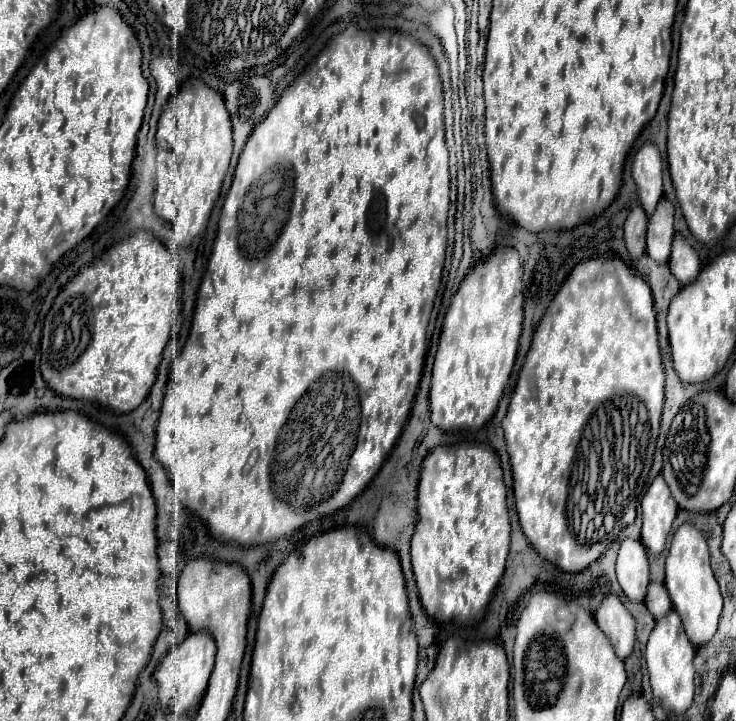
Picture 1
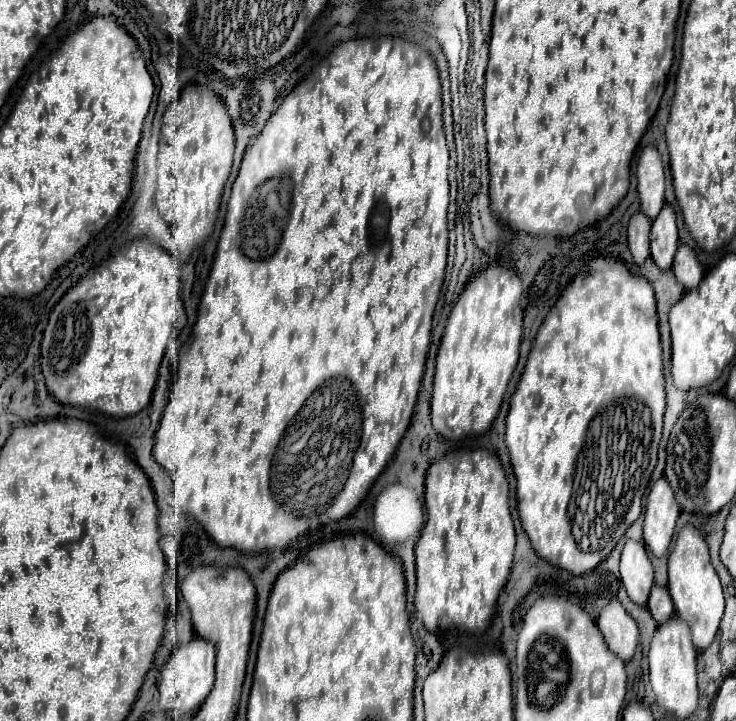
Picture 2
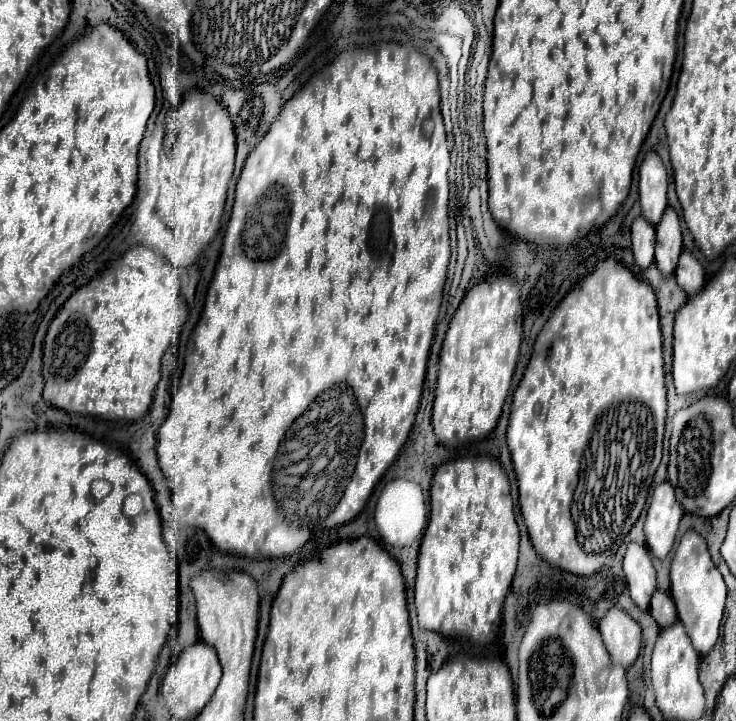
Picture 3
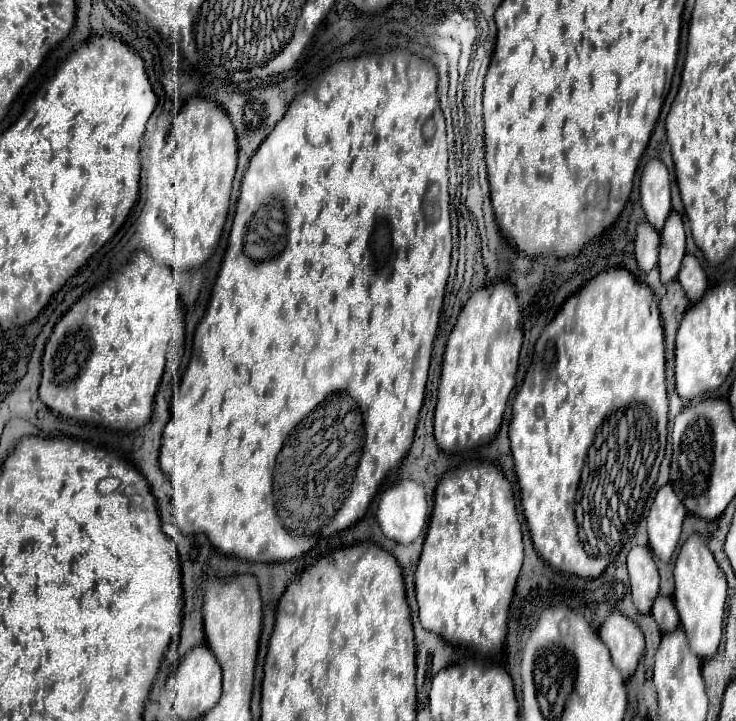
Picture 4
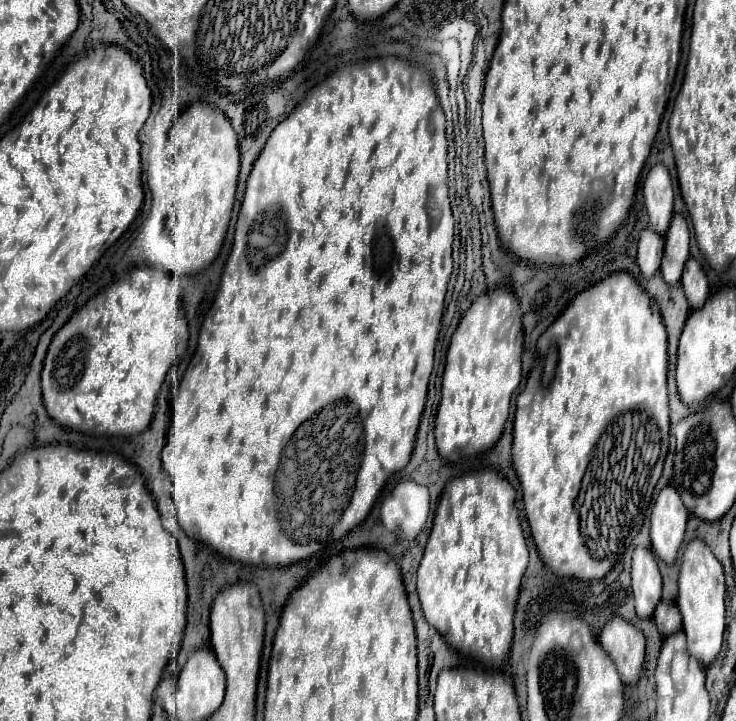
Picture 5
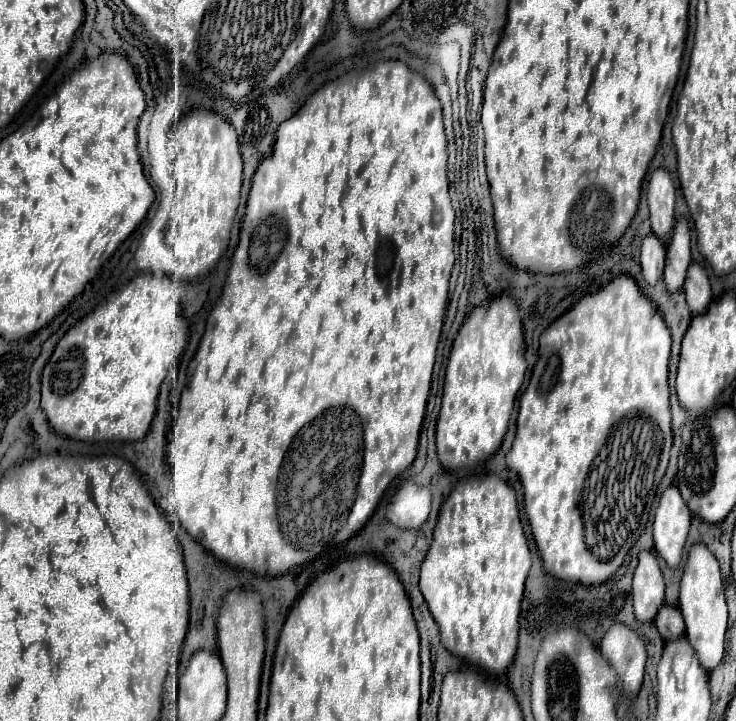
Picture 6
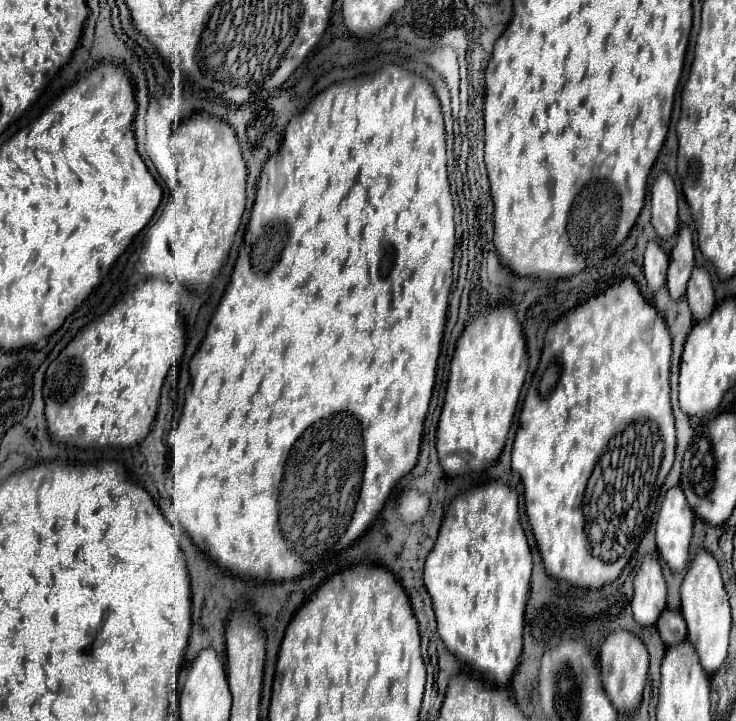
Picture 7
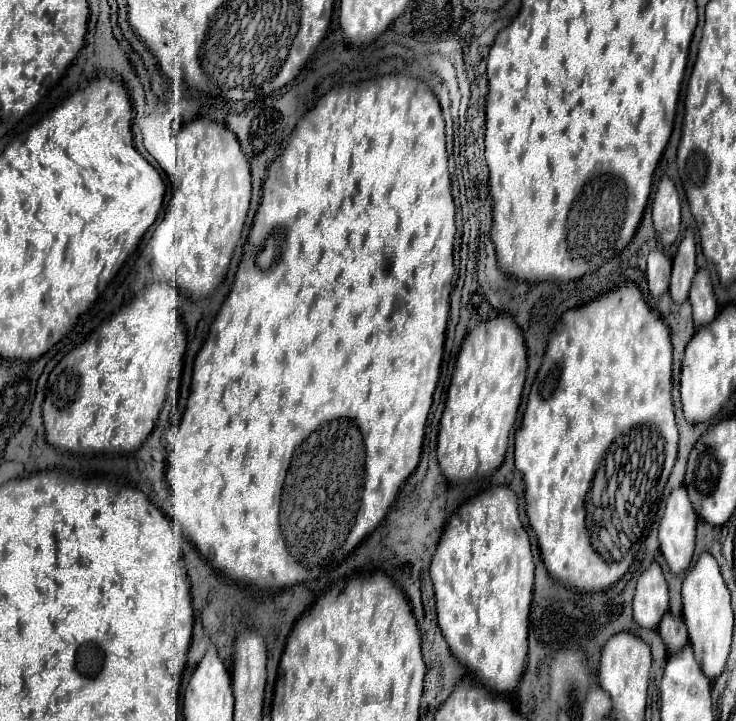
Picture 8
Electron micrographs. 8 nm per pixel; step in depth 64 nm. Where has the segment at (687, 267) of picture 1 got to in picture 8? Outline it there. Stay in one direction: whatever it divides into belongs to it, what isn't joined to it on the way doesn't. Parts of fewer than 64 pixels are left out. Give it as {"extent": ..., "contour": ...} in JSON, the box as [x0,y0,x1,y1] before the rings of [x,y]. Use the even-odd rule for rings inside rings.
{"extent":[688,270,718,326],"contour":[[[698,270],[696,272],[696,276],[692,280],[688,300],[692,304],[696,326],[704,326],[704,324],[712,322],[712,318],[718,312],[718,304],[716,304],[716,298],[714,298],[712,280],[710,280],[708,270]]]}

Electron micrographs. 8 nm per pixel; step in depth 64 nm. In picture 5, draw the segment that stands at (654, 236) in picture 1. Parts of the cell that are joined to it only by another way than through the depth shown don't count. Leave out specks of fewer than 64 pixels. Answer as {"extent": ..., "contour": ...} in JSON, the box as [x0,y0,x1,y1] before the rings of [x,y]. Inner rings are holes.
{"extent":[660,214,690,284],"contour":[[[674,214],[670,228],[666,232],[664,256],[662,256],[662,266],[660,266],[660,272],[666,284],[680,282],[684,262],[688,260],[688,242],[690,242],[690,232],[688,232],[688,224],[684,216]]]}

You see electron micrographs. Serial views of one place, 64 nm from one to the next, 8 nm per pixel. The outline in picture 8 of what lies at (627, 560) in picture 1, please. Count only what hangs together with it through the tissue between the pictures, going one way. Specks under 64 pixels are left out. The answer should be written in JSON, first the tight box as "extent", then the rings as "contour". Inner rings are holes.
{"extent":[634,562,668,628],"contour":[[[658,562],[640,574],[634,594],[634,620],[642,628],[656,628],[660,618],[668,612],[668,586]]]}

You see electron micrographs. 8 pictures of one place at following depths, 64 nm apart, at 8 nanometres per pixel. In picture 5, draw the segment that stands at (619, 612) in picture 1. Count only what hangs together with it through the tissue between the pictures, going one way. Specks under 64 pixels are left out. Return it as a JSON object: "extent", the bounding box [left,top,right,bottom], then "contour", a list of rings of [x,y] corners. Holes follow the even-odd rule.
{"extent":[598,616,644,684],"contour":[[[614,616],[598,640],[620,670],[624,684],[636,684],[644,664],[644,634],[622,616]]]}

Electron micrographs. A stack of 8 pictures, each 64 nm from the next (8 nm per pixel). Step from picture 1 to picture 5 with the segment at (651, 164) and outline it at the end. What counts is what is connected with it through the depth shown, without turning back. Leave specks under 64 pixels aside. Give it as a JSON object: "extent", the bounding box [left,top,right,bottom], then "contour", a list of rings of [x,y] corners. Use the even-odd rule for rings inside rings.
{"extent":[642,164,674,234],"contour":[[[654,164],[648,170],[648,176],[642,186],[642,194],[644,194],[644,206],[652,230],[664,234],[668,230],[668,222],[672,218],[672,204],[674,204],[672,182],[668,168],[664,164]]]}

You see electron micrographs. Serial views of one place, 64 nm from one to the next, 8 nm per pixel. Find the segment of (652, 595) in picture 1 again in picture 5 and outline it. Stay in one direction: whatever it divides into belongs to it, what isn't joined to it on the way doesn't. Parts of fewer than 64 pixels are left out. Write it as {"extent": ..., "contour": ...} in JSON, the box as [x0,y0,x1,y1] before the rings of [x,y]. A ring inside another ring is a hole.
{"extent":[654,600,682,636],"contour":[[[660,600],[656,610],[654,610],[654,622],[660,630],[662,636],[674,634],[676,630],[682,628],[682,618],[680,618],[680,610],[674,602],[664,602]]]}

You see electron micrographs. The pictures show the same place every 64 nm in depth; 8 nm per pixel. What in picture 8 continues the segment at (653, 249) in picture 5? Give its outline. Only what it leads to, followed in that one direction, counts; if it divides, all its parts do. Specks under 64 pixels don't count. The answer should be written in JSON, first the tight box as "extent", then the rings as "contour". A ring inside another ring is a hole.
{"extent":[646,248,672,298],"contour":[[[658,248],[650,250],[648,254],[648,268],[646,268],[646,278],[648,278],[648,288],[654,298],[662,296],[668,292],[668,278],[672,270],[672,260],[666,258]]]}

